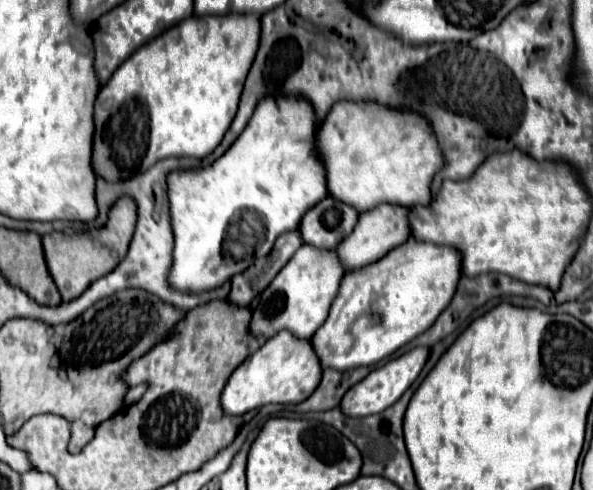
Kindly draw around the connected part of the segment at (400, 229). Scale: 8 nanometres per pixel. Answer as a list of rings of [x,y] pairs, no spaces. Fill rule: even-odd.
[[[377,208],[373,212],[367,212],[365,216],[359,216],[353,232],[335,246],[337,258],[339,258],[341,266],[345,268],[345,272],[359,270],[367,264],[373,264],[373,262],[381,260],[393,248],[407,242],[409,240],[407,212],[409,212],[409,208]]]

